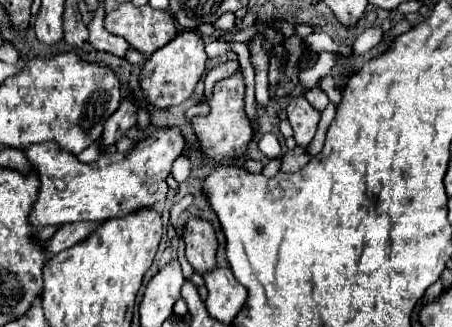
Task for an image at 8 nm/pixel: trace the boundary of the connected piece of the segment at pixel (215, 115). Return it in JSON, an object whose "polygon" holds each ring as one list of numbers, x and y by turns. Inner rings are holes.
{"polygon":[[237,68,229,78,219,80,213,86,213,92,209,98,203,96,203,102,209,104,207,116,195,116,191,120,193,132,199,142,199,150,203,152,203,158,207,164,219,164,219,162,231,162,235,158,241,158,247,152,247,144,253,138,251,124,243,110,243,98,245,98,245,78,241,68]]}

